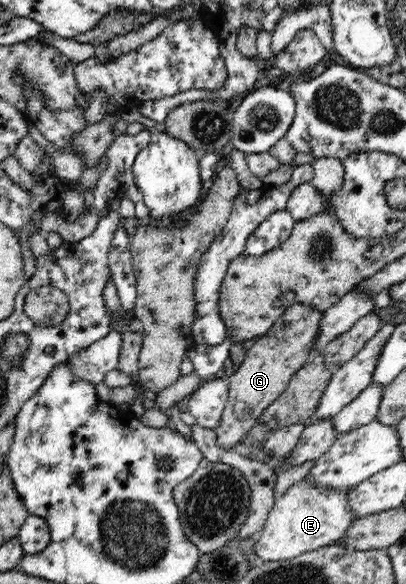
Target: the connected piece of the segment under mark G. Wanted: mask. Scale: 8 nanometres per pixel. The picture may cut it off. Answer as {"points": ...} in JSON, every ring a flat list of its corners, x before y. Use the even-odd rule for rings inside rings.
{"points":[[307,305,290,306,264,335,256,339,246,352,244,361,234,374,227,378,228,400,217,422,218,426,213,429,218,448,233,451,241,444,244,437,257,425,264,410,285,391,293,374,306,365,305,358,313,348,321,316,321,311]]}

